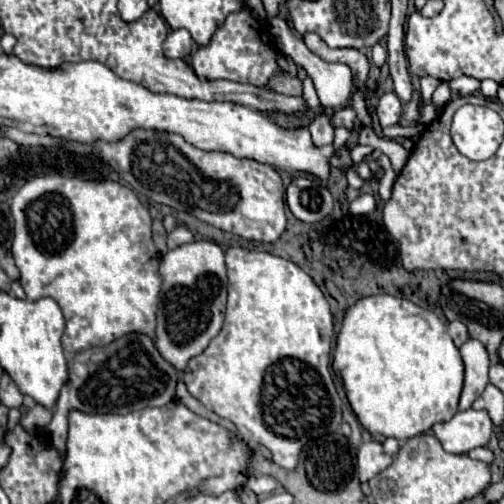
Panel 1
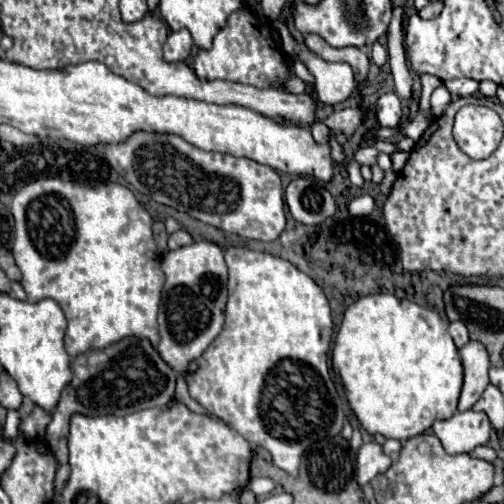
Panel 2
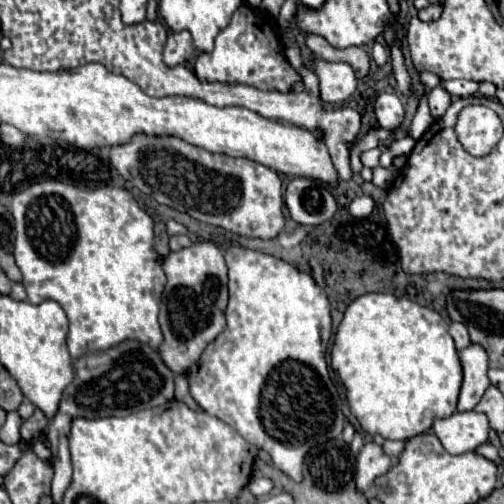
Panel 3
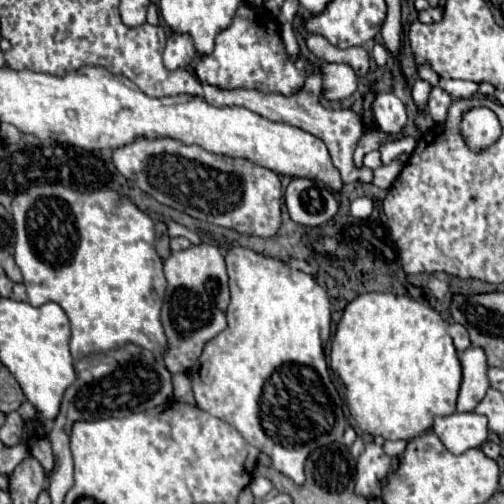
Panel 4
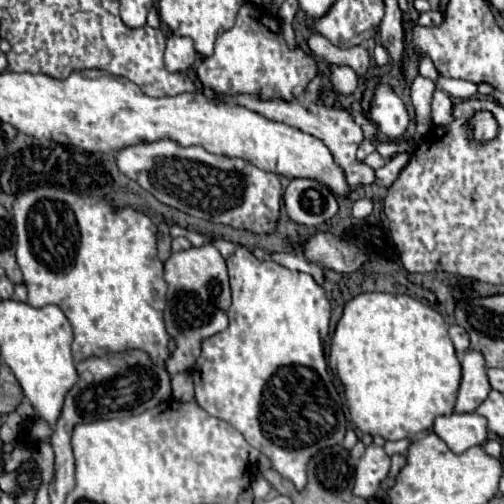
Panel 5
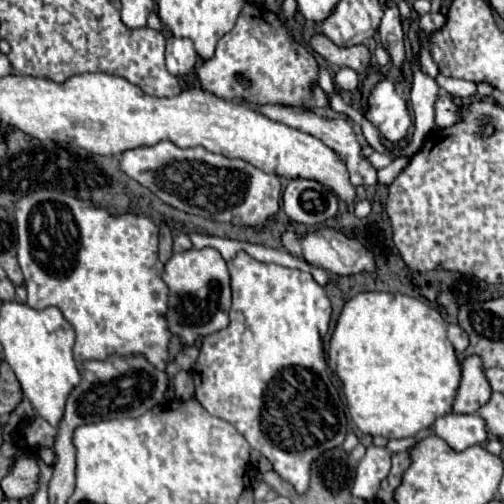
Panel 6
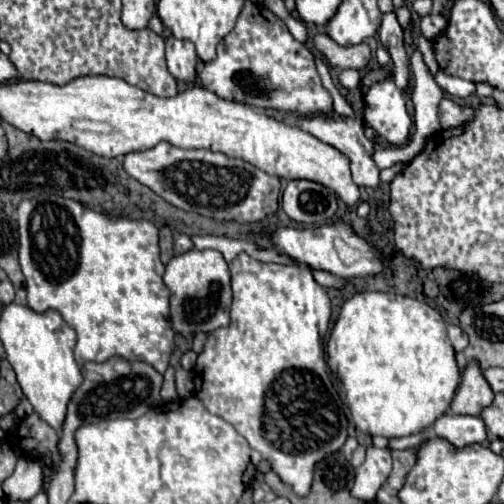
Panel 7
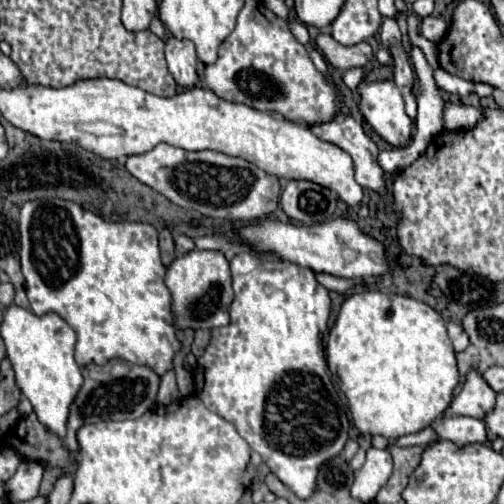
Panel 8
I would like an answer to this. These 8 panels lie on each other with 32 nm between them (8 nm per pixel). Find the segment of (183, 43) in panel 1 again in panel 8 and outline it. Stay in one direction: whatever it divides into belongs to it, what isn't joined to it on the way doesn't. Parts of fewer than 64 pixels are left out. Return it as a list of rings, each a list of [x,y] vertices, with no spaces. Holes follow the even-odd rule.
[[[168,38],[166,40],[166,62],[176,84],[182,88],[192,88],[198,84],[198,56],[190,40]]]

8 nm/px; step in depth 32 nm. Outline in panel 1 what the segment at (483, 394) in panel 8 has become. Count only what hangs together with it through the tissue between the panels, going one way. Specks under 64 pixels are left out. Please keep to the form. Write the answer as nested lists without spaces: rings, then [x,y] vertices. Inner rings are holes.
[[[468,340],[460,348],[460,354],[464,360],[464,368],[466,368],[464,370],[464,388],[460,396],[460,410],[468,410],[488,384],[490,360],[488,360],[488,352],[484,344],[480,344],[478,340]]]

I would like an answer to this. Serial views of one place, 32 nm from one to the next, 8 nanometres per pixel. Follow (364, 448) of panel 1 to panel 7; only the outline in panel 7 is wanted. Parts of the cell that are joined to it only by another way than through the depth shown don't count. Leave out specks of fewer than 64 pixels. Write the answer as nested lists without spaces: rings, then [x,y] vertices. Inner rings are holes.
[[[370,446],[366,450],[364,464],[356,470],[356,482],[352,486],[352,496],[362,502],[374,502],[376,492],[384,484],[392,470],[392,456],[390,450]]]

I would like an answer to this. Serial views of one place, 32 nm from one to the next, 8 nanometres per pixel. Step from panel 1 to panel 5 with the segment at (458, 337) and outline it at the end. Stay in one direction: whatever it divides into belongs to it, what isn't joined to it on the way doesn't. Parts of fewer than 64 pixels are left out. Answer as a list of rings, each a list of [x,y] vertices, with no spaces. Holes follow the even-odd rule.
[[[452,324],[450,328],[448,328],[448,334],[450,334],[450,340],[454,342],[454,348],[456,348],[456,354],[458,356],[462,356],[466,350],[468,350],[468,334],[466,334],[466,330],[462,328],[462,326],[458,326],[458,324]]]

